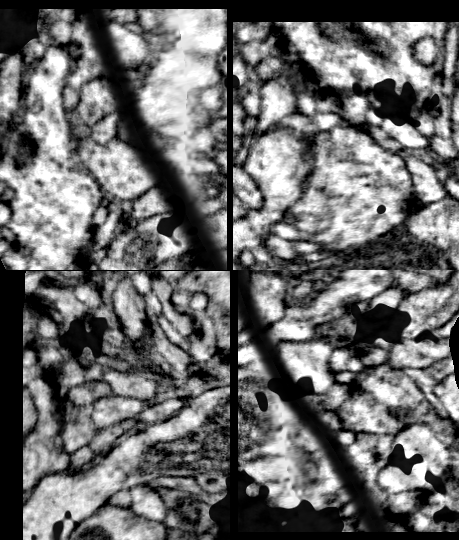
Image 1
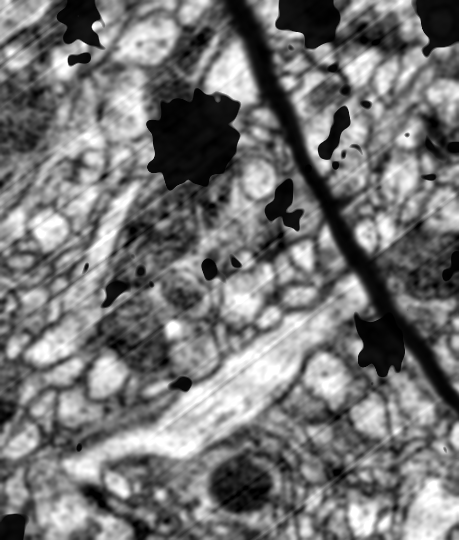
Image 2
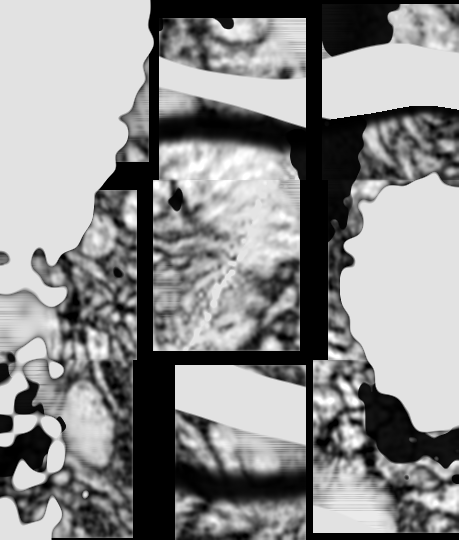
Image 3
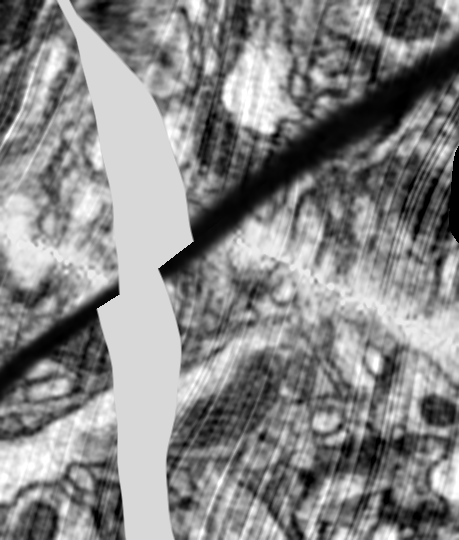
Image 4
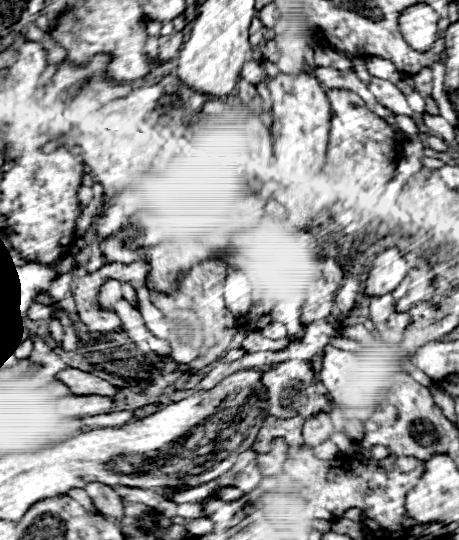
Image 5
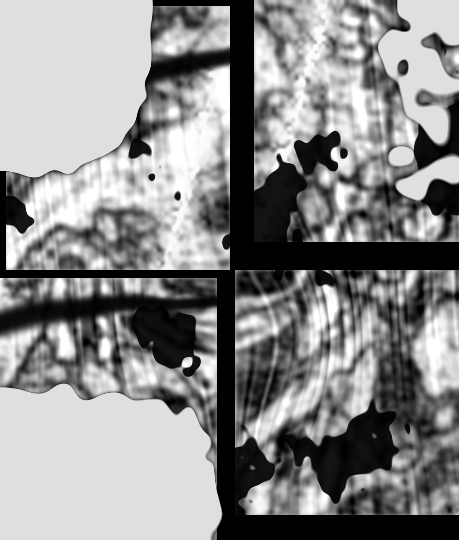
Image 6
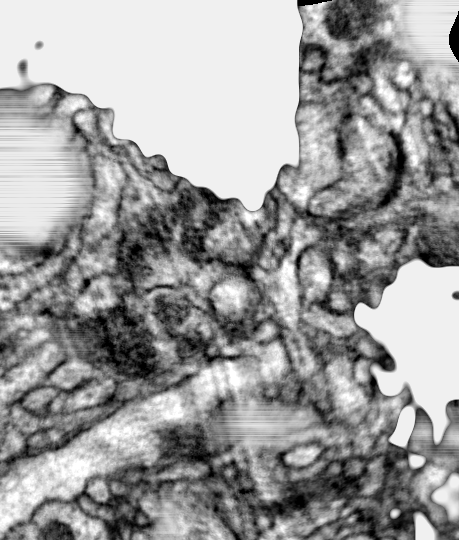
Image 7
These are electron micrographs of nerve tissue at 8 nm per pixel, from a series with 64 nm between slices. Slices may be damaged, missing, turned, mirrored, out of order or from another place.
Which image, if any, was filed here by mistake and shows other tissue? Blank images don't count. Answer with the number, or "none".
none

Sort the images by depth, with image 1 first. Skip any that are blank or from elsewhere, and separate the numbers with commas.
1, 5, 4, 7, 6, 3, 2

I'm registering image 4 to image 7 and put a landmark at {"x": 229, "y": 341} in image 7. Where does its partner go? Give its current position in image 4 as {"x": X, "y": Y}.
{"x": 249, "y": 305}

